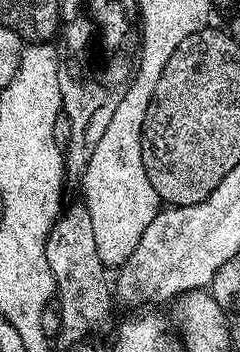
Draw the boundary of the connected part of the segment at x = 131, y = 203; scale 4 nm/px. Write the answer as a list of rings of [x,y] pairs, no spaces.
[[[143,158],[139,160],[117,160],[117,184],[97,184],[97,180],[89,180],[89,184],[79,184],[83,193],[83,203],[89,208],[91,226],[95,226],[95,246],[99,250],[99,258],[106,266],[120,266],[131,257],[139,238],[150,225],[159,211],[159,199],[144,170]]]

